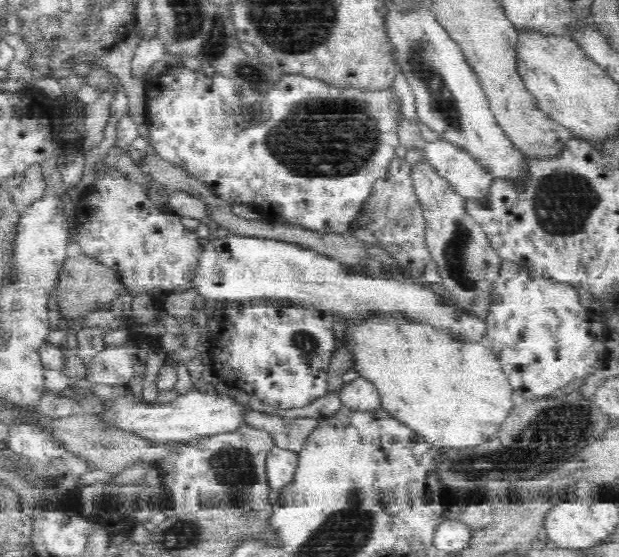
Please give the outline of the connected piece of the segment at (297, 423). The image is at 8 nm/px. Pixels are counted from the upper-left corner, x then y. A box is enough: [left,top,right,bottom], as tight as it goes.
[245,409,319,452]

